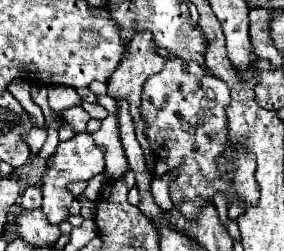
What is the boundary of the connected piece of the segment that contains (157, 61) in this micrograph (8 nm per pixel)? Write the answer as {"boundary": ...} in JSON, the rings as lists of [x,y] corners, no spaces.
{"boundary":[[[135,33],[135,37],[127,43],[125,47],[125,57],[123,61],[119,63],[119,67],[115,69],[115,73],[109,77],[107,85],[109,85],[109,95],[115,99],[115,101],[127,101],[129,103],[129,111],[131,111],[131,117],[135,119],[135,133],[137,133],[137,139],[139,143],[145,147],[145,159],[147,159],[147,169],[151,171],[151,175],[155,175],[155,155],[149,147],[149,141],[145,137],[145,123],[143,123],[143,117],[139,115],[139,103],[141,103],[141,91],[143,91],[143,83],[147,83],[147,79],[155,73],[159,73],[163,69],[163,63],[165,63],[165,57],[157,55],[155,53],[155,43],[151,41],[151,35],[149,33]]]}

